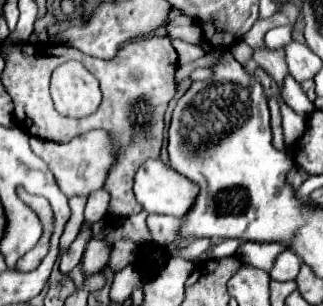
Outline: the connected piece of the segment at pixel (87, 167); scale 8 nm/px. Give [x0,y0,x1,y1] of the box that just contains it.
[30,129,118,197]

